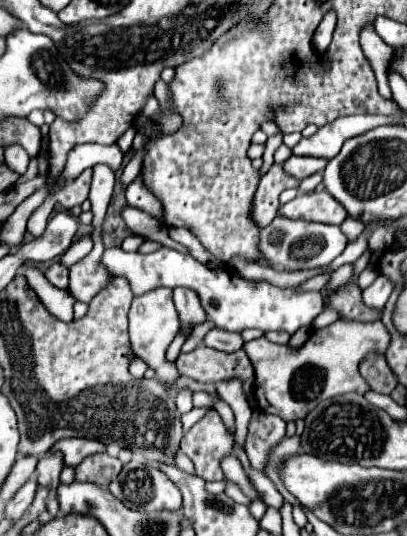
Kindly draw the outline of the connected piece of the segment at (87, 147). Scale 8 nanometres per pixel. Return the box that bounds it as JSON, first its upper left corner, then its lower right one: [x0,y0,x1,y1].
[61,144,123,178]

